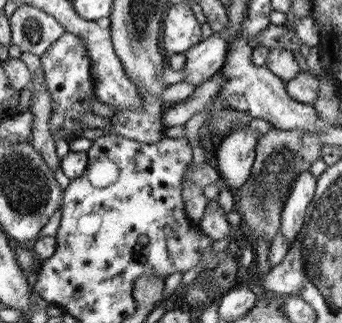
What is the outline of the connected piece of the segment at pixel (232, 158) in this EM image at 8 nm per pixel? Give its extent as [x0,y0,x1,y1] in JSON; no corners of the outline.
[216,119,269,194]

